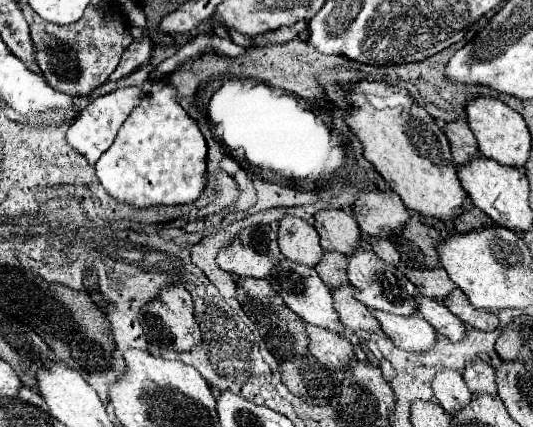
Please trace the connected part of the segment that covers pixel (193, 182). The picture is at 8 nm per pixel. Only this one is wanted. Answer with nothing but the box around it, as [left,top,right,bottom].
[97,85,205,207]

